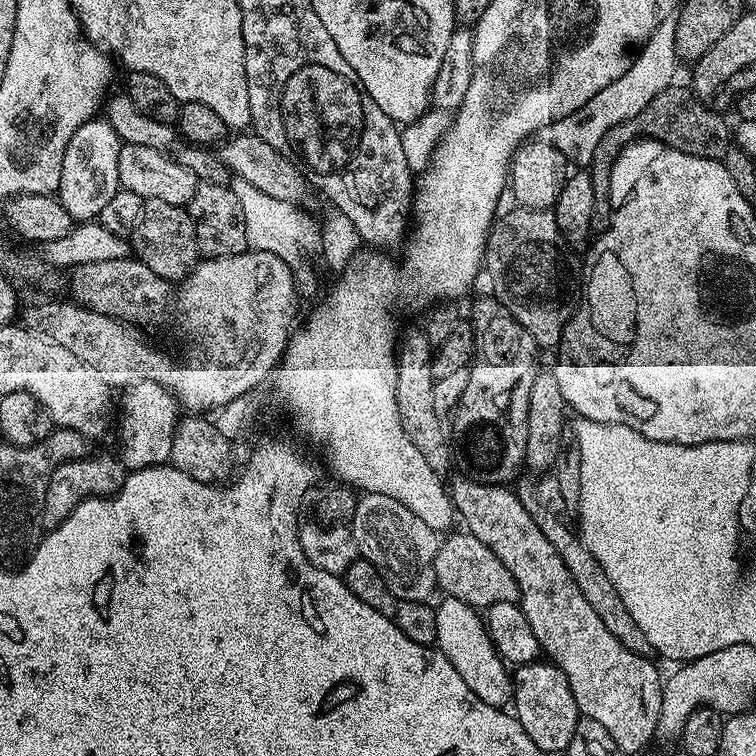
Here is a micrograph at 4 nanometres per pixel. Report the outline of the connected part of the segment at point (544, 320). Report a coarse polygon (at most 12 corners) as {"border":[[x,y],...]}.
{"border":[[512,206],[493,223],[491,295],[555,349],[581,273],[555,211]]}

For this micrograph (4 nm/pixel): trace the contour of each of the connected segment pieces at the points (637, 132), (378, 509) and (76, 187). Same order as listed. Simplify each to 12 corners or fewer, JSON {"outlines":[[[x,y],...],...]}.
{"outlines":[[[671,86],[598,141],[592,231],[608,228],[611,168],[641,137],[723,161],[734,132],[691,87]],[[386,494],[361,495],[350,527],[390,594],[437,591],[438,533]],[[93,118],[66,146],[58,199],[95,221],[121,191],[120,135]]]}

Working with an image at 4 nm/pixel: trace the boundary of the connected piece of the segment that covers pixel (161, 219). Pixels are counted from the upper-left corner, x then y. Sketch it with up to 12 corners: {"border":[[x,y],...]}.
{"border":[[145,200],[135,255],[163,280],[197,263],[187,207]]}

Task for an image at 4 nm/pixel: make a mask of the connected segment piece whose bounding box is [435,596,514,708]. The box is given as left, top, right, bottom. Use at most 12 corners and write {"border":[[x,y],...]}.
{"border":[[435,605],[435,647],[482,702],[511,705],[514,680],[485,617]]}

